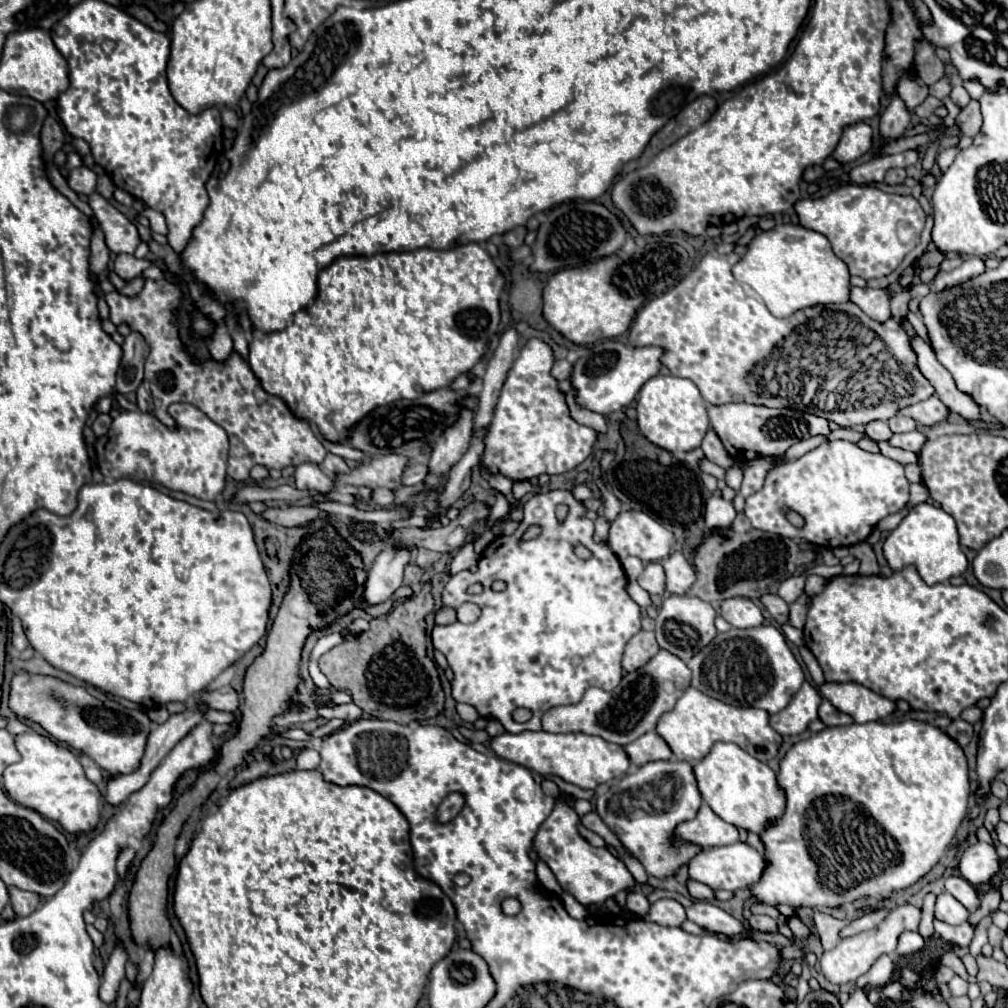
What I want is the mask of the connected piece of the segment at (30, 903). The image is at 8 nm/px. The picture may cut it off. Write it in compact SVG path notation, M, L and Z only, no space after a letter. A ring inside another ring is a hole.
M8 887L8 893L10 893L12 909L18 917L30 915L40 905L40 897L36 893L30 893L30 891L24 891L18 887Z

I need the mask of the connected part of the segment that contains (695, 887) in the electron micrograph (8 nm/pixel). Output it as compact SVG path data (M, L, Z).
M688 881L688 891L694 899L712 899L712 889L702 885L702 883L696 883L696 881Z

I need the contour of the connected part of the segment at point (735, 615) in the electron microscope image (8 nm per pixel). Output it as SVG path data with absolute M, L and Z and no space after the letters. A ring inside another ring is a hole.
M732 597L724 599L720 605L720 615L734 627L748 629L748 627L758 627L764 623L760 607L744 597Z

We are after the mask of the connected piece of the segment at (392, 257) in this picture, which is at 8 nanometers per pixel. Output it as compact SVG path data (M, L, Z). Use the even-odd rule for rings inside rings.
M466 243L454 249L446 249L446 251L416 249L416 251L406 251L406 253L396 253L396 251L376 253L372 257L360 257L360 255L358 257L338 257L318 273L318 295L310 307L294 313L292 325L288 325L282 331L272 331L272 333L262 333L260 329L252 329L252 341L248 345L250 349L248 363L252 371L256 373L256 377L262 381L262 387L272 395L280 395L296 417L316 423L320 433L326 439L342 441L344 435L348 435L348 427L352 427L356 419L362 419L368 411L372 411L372 407L380 407L384 403L392 403L402 397L418 399L426 391L448 387L456 375L468 373L480 361L480 357L486 351L486 343L494 337L498 329L498 323L500 323L498 297L502 289L504 289L504 277L496 269L488 251L480 247L478 243Z

